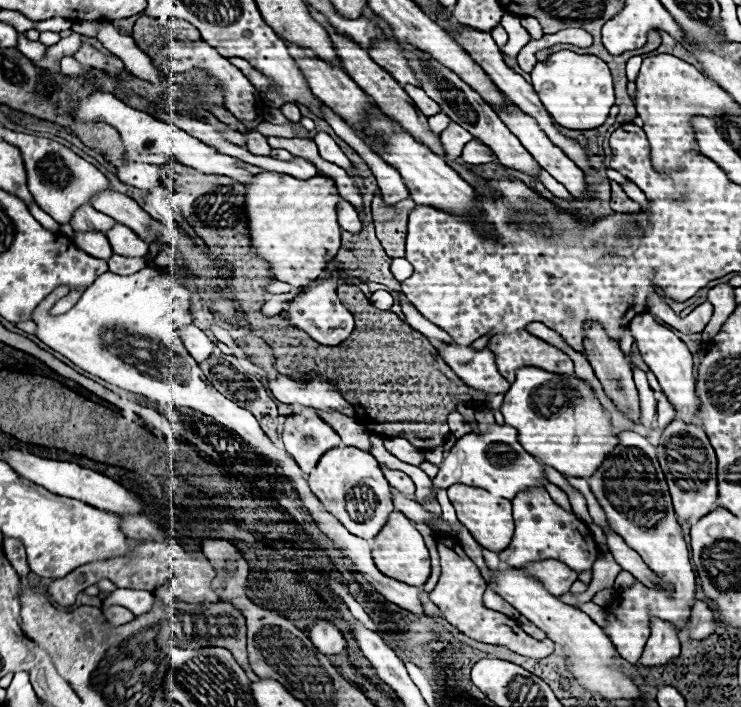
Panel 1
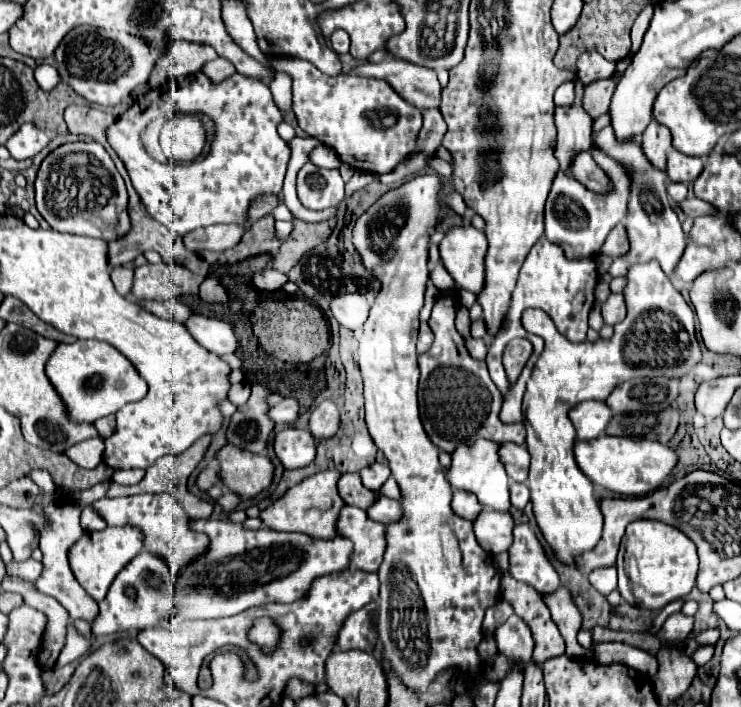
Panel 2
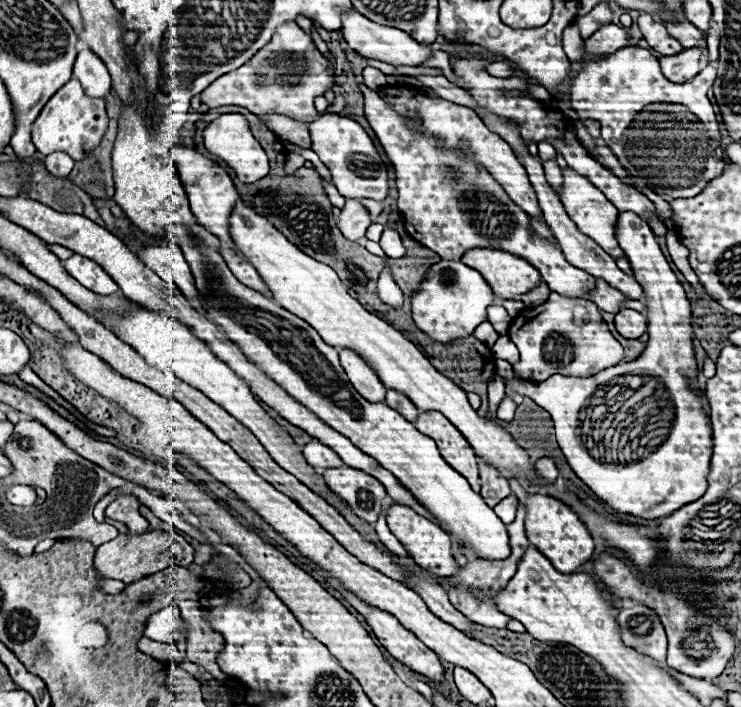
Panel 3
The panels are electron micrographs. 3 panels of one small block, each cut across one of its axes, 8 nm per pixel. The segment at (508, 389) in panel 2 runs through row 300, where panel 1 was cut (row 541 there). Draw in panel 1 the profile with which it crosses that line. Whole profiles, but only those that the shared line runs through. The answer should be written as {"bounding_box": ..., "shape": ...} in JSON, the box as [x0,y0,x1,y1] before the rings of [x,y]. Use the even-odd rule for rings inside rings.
{"bounding_box":[498,488,600,572],"shape":[[[532,488],[532,492],[520,492],[520,496],[512,500],[512,504],[514,504],[516,532],[510,546],[498,554],[502,562],[518,568],[528,562],[556,558],[568,564],[576,572],[592,570],[592,564],[600,556],[600,552],[596,542],[592,540],[588,526],[582,520],[578,520],[572,512],[562,510],[550,498],[546,488]]]}

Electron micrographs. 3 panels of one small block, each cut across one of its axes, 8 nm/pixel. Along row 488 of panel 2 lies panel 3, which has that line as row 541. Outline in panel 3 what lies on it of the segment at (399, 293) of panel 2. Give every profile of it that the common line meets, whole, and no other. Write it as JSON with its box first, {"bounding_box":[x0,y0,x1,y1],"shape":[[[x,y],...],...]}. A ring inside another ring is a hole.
{"bounding_box":[386,504,460,576],"shape":[[[392,504],[386,510],[386,522],[388,522],[390,532],[408,548],[408,552],[412,554],[414,562],[420,568],[426,568],[428,572],[432,572],[436,576],[452,576],[452,572],[456,572],[456,568],[460,568],[452,554],[452,540],[450,540],[448,532],[444,532],[440,526],[436,526],[428,518],[416,514],[412,508]]]}

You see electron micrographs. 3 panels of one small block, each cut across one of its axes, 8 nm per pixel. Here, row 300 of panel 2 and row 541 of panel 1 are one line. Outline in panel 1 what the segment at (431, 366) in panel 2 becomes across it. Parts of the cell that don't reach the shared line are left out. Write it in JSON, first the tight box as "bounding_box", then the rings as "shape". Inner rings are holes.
{"bounding_box":[430,534,554,658],"shape":[[[438,534],[436,546],[438,546],[438,554],[440,554],[442,574],[440,574],[440,580],[438,580],[436,588],[430,592],[430,600],[440,608],[442,616],[446,618],[448,624],[458,628],[462,634],[466,634],[472,640],[492,644],[492,646],[506,646],[508,650],[512,650],[520,656],[544,658],[544,656],[552,654],[552,650],[554,650],[552,640],[548,640],[548,638],[546,640],[536,640],[536,638],[528,636],[518,626],[516,620],[510,620],[508,616],[484,606],[482,596],[484,596],[484,590],[486,590],[486,582],[480,576],[478,566],[464,554],[458,540],[454,540],[452,536]]]}

